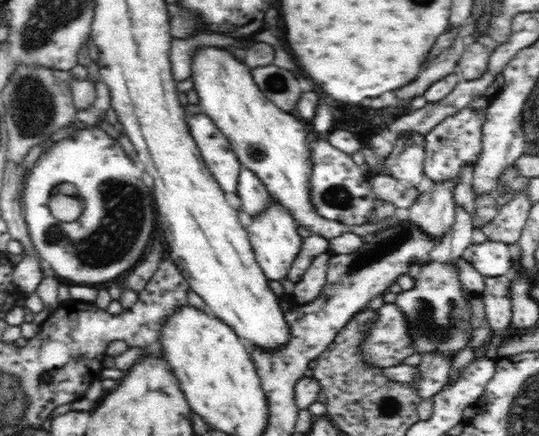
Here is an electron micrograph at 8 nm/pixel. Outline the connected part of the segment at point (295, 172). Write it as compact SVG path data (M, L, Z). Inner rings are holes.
M212 47L197 50L193 58L192 77L203 104L203 112L227 138L231 151L235 153L241 166L246 166L261 180L273 200L284 204L295 217L303 234L319 235L330 241L344 232L353 232L361 237L387 228L389 224L401 224L401 218L396 215L357 226L323 219L318 214L310 200L312 138L305 130L305 120L296 113L279 110L268 100L253 81L251 69L243 62L235 60L231 51L225 52Z

